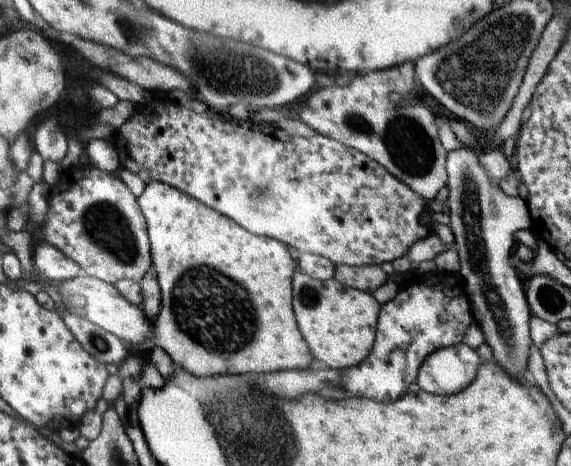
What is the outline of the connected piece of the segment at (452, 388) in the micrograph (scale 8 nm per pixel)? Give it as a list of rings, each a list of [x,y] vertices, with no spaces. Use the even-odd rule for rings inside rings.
[[[463,342],[440,348],[424,359],[416,384],[424,392],[450,396],[466,388],[466,384],[474,382],[480,366],[480,356]]]

